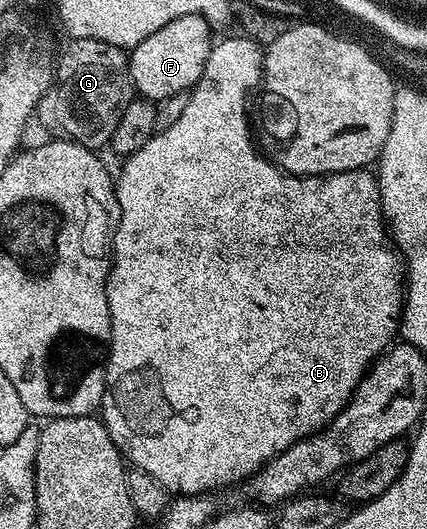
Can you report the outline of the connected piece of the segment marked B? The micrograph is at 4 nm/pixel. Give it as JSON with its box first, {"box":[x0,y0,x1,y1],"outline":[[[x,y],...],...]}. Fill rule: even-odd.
{"box":[101,35,405,495],"outline":[[[246,35],[239,37],[227,37],[224,41],[216,40],[209,51],[209,59],[205,63],[205,71],[201,79],[190,90],[185,111],[173,123],[173,127],[165,127],[157,131],[141,147],[141,151],[133,151],[122,162],[123,170],[115,181],[115,198],[119,204],[119,223],[115,226],[113,234],[113,256],[111,259],[111,270],[107,276],[107,302],[111,312],[111,343],[107,355],[107,386],[103,392],[103,404],[101,406],[101,420],[104,427],[109,431],[113,443],[119,448],[120,453],[134,468],[145,471],[157,479],[167,488],[171,495],[207,495],[210,489],[223,489],[226,485],[235,485],[238,481],[246,482],[248,478],[259,472],[267,462],[274,459],[278,453],[285,452],[293,443],[304,441],[306,437],[324,429],[342,409],[347,406],[353,391],[358,387],[373,362],[396,340],[395,332],[399,329],[399,316],[405,313],[405,265],[397,252],[396,246],[389,240],[389,229],[385,224],[383,215],[383,201],[379,198],[379,182],[374,172],[367,169],[354,169],[344,173],[325,173],[322,177],[297,177],[293,173],[285,173],[270,156],[257,150],[256,142],[253,140],[253,125],[247,122],[247,100],[260,88],[263,80],[263,54],[264,46],[260,42]]]}

